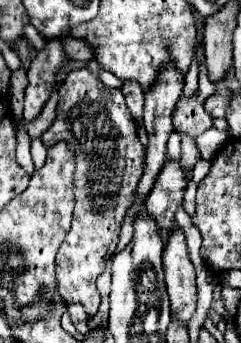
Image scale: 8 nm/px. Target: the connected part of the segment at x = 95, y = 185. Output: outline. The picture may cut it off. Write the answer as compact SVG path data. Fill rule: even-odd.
M88 69L72 71L60 85L58 93L58 115L52 127L42 135L42 143L52 147L58 141L66 141L72 147L76 155L76 209L72 227L58 251L56 279L64 301L68 305L82 303L88 317L94 317L100 307L96 279L106 269L104 255L112 255L116 251L120 225L126 211L134 203L146 151L138 139L136 121L126 107L122 91L106 87L98 75Z

